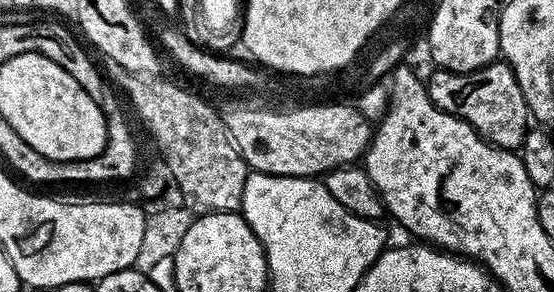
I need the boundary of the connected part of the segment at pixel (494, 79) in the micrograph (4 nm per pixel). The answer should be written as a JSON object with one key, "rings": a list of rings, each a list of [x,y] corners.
{"rings":[[[497,58],[473,72],[452,72],[449,68],[436,68],[426,76],[426,87],[434,106],[438,106],[446,114],[454,114],[465,120],[487,144],[494,144],[497,148],[519,150],[530,131],[530,113],[526,98],[522,94],[522,86],[518,86],[514,70],[504,63],[503,59]]]}

